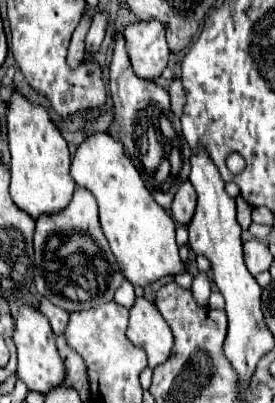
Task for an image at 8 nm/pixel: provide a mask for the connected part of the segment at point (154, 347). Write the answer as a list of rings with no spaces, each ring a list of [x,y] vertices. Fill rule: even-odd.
[[[137,298],[131,308],[127,338],[147,352],[149,368],[163,364],[169,358],[173,346],[169,324],[163,320],[157,306],[145,298]]]

